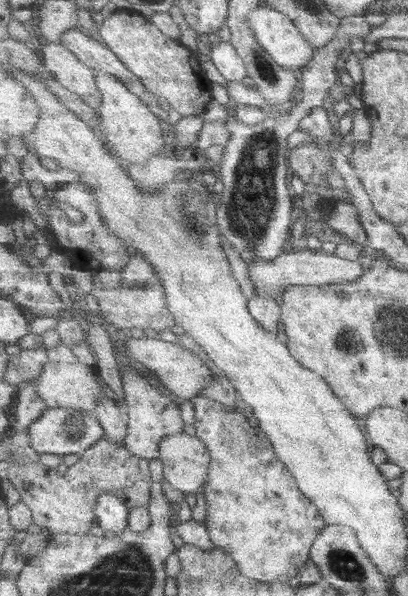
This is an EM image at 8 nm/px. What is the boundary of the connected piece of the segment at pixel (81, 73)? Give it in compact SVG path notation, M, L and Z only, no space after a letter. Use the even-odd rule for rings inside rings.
M49 43L39 49L47 68L70 92L78 94L97 111L102 107L102 92L97 86L96 72L62 44Z

